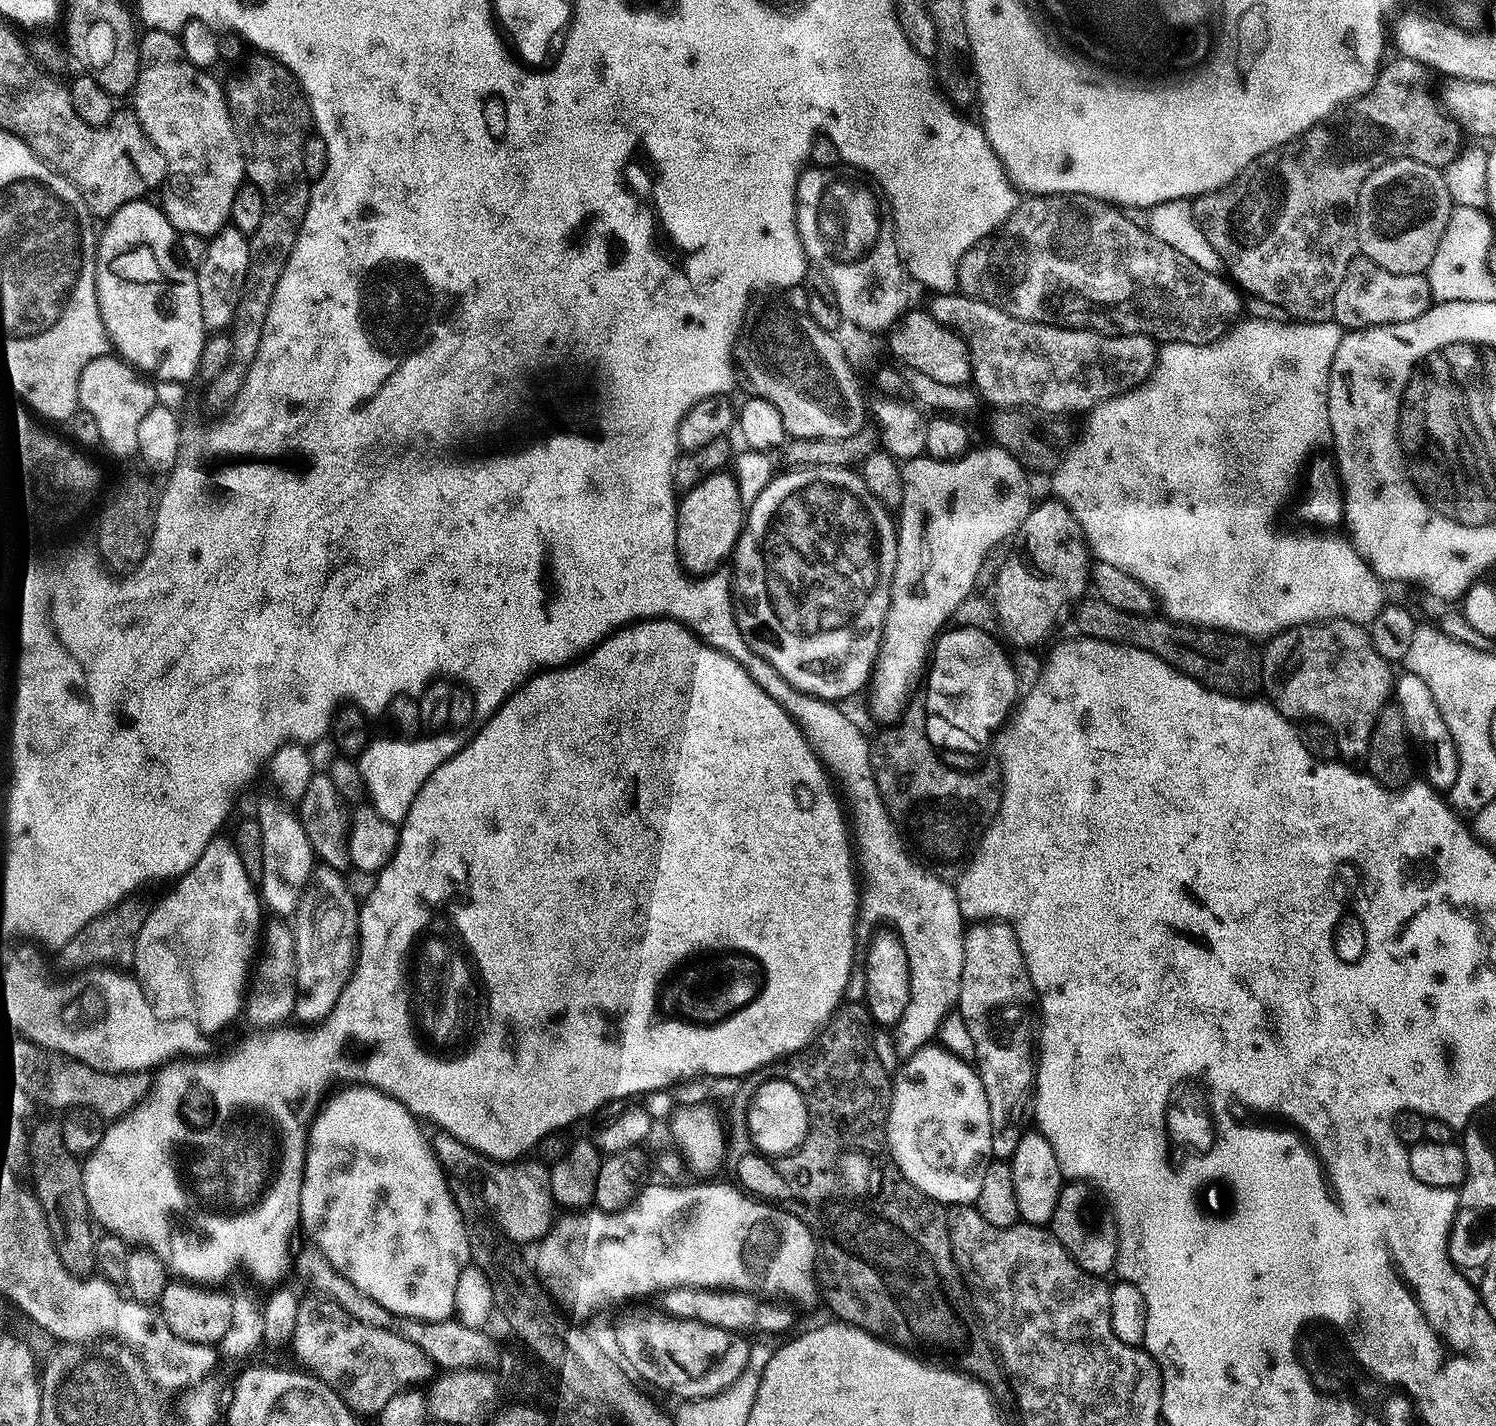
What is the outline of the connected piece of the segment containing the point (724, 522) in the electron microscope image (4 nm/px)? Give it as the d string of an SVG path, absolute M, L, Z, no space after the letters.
M727 471L716 472L713 476L706 477L694 490L683 493L674 508L674 547L680 555L680 567L693 577L707 576L708 573L717 571L724 559L731 557L736 550L736 543L740 531L744 528L746 519L746 505L739 497L736 477Z

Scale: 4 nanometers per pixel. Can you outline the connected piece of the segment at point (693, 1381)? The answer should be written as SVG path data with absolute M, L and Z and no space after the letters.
M632 1308L615 1325L618 1346L623 1363L633 1368L642 1379L656 1388L669 1388L685 1401L717 1395L724 1387L734 1383L747 1364L749 1341L739 1332L715 1328L700 1320L680 1320L667 1311L651 1312L648 1308Z

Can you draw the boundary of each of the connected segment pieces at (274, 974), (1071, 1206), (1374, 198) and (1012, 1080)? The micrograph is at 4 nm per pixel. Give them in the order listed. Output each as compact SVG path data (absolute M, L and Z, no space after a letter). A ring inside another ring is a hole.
M284 914L273 915L264 924L266 954L259 959L245 1001L245 1017L258 1030L267 1030L287 1023L295 1013L299 999L300 972L298 944L290 918ZM289 1018L289 1020L287 1020Z
M1083 1182L1065 1183L1058 1194L1058 1206L1054 1206L1050 1231L1054 1239L1066 1250L1066 1254L1070 1254L1070 1258L1074 1258L1074 1262L1078 1262L1082 1271L1104 1278L1107 1277L1107 1272L1111 1273L1115 1269L1116 1251L1118 1250L1116 1220L1107 1203L1089 1185Z
M1392 160L1388 164L1382 165L1378 170L1374 170L1366 178L1366 182L1362 182L1360 193L1358 194L1358 202L1356 203L1356 237L1360 243L1359 255L1370 258L1378 266L1382 266L1382 270L1390 270L1390 274L1424 274L1427 273L1430 262L1434 258L1434 254L1438 250L1438 242L1442 242L1442 234L1446 230L1446 222L1450 222L1450 214L1453 210L1453 202L1450 194L1446 190L1446 182L1441 169L1431 168L1422 162L1414 162L1413 160Z
M1003 922L973 923L964 933L958 1015L966 1022L966 1030L970 1030L974 1067L980 1075L982 1090L986 1090L986 1102L990 1102L990 1122L993 1133L996 1133L992 1137L992 1155L1005 1162L1011 1161L1020 1136L1000 1136L1000 1132L1010 1131L1023 1118L1032 1096L1032 1056L1028 1051L1034 1048L1032 1012L1034 1016L1037 1000L1014 930Z

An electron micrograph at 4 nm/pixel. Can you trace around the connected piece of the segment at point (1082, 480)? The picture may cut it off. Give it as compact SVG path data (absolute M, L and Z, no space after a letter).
M1333 319L1324 320L1320 324L1243 320L1233 323L1213 344L1161 343L1156 354L1156 365L1146 380L1129 392L1102 402L1087 413L1085 420L1088 421L1085 422L1080 437L1077 440L1075 437L1074 443L1065 452L1051 477L1052 488L1056 491L1053 492L1055 499L1061 500L1074 514L1078 526L1082 526L1089 549L1094 550L1095 559L1118 567L1131 578L1138 578L1138 582L1142 582L1142 586L1152 592L1159 611L1178 624L1191 624L1194 628L1215 628L1217 632L1230 632L1233 636L1251 638L1256 642L1277 636L1287 628L1318 624L1322 620L1349 620L1361 626L1371 625L1376 615L1386 607L1385 585L1357 554L1351 543L1343 535L1284 540L1283 534L1276 529L1276 515L1279 514L1280 507L1291 498L1300 471L1301 476L1305 471L1304 459L1315 450L1316 443L1323 436L1325 439L1330 432L1328 379L1342 329Z

